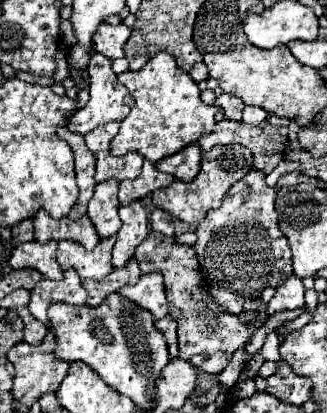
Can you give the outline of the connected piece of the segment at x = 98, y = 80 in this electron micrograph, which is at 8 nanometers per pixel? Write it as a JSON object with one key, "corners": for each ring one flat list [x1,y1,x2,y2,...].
{"corners":[[96,52,96,54,90,58,88,72,90,72,90,100,88,100,88,104,86,104,84,108,80,108,80,110,74,114,74,118,72,118,70,124,68,124,68,130,70,130,70,132,82,134,82,136,88,134,88,132,92,132,92,130,98,128,98,126,108,124,108,122,120,122,120,120,124,120,124,118,130,114,130,104,126,102,128,92,126,92,126,88,122,88,122,86,118,84,116,74,114,74,112,68,110,68,110,60,108,60,106,56,102,56,102,54]]}

